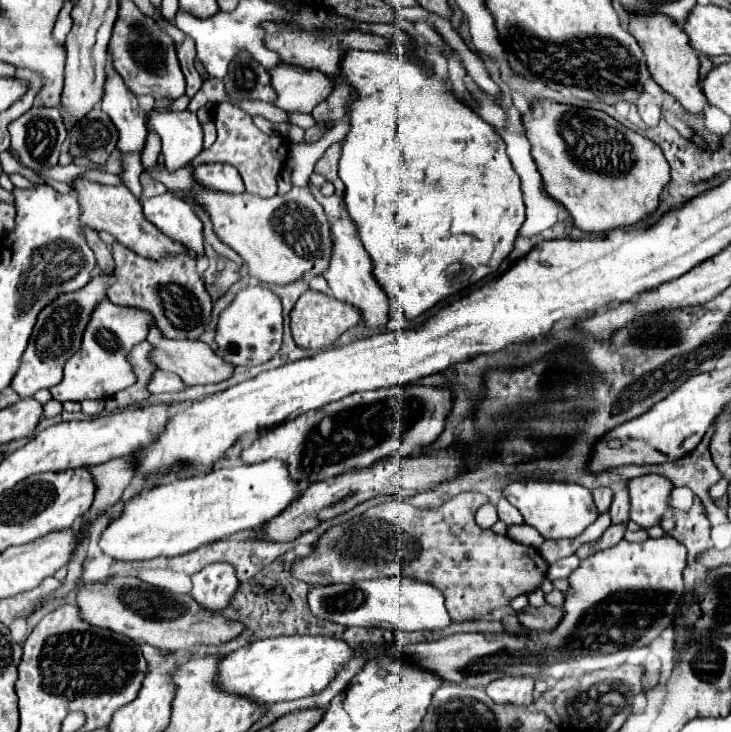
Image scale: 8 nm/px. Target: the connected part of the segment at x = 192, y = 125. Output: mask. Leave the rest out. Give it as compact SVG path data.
M150 111L148 127L156 129L156 133L160 135L161 152L169 171L175 171L182 165L190 163L200 153L200 141L202 141L204 133L202 133L202 125L200 125L196 113Z

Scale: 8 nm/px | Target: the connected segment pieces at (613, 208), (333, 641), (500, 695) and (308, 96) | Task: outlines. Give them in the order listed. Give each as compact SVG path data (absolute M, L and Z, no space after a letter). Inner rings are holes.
M534 99L528 113L522 115L522 125L532 145L532 155L546 193L570 211L576 227L590 233L606 233L614 227L636 225L656 211L660 193L670 181L670 167L662 149L656 143L650 143L650 139L626 129L602 111L554 103L552 99Z
M284 635L254 641L224 657L220 663L220 683L226 691L250 695L258 703L278 703L310 697L330 685L338 671L350 661L352 649L346 641L324 635Z
M504 677L490 685L486 685L486 695L494 703L510 703L510 705L532 705L532 689L534 681L528 677Z
M278 63L268 69L268 75L276 91L274 105L286 113L312 113L312 109L332 91L330 77L314 69Z

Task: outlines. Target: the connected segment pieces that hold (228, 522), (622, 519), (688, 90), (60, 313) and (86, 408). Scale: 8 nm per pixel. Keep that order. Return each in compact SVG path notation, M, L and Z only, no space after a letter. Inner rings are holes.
M278 459L180 477L124 501L122 515L110 521L100 535L100 549L116 561L184 555L228 535L268 523L298 497L298 481L290 477L288 465Z
M622 489L614 495L614 501L612 501L612 507L610 507L610 519L612 519L612 525L624 525L628 523L628 511L630 511L630 497L628 497L628 491Z
M630 13L628 15L628 31L636 37L640 49L644 51L644 59L648 63L648 69L652 73L652 79L670 95L674 95L682 107L690 113L702 113L702 109L708 105L706 97L702 95L700 79L698 79L698 55L692 47L688 47L688 39L682 31L682 27L662 13Z
M96 275L82 291L60 295L50 307L44 307L38 315L38 323L34 325L28 349L22 355L22 363L18 373L14 375L10 387L24 399L32 397L40 389L50 389L56 383L62 381L62 369L66 363L66 357L74 355L82 341L82 331L86 329L86 323L90 319L90 313L94 311L96 303L106 297L106 283L108 279L102 275Z
M84 400L80 403L82 413L86 415L98 415L105 407L105 400Z

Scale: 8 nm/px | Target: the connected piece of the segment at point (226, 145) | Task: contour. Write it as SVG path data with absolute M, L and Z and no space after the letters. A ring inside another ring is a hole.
M220 103L216 109L214 123L218 127L218 139L212 147L204 149L192 165L196 167L198 163L230 163L234 165L246 185L248 193L260 195L260 197L274 197L276 195L276 177L278 171L282 169L286 155L288 155L288 141L282 137L270 137L264 135L258 127L254 127L252 117L244 113L240 107L230 105L230 103Z

